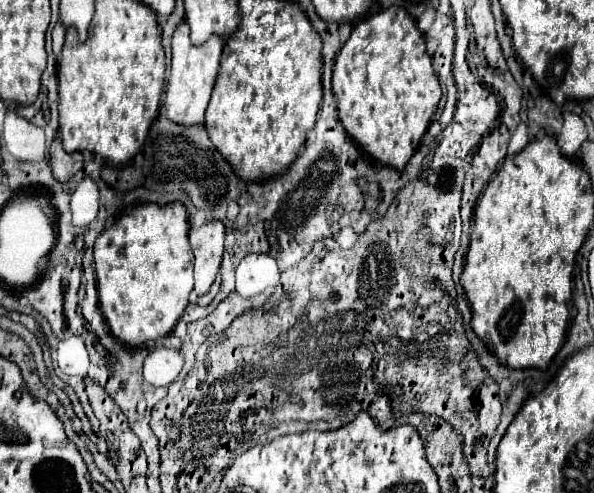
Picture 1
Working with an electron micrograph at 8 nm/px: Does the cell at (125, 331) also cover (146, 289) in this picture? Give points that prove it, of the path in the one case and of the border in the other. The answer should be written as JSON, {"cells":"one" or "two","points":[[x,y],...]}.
{"cells":"one","points":[[135,312]]}

